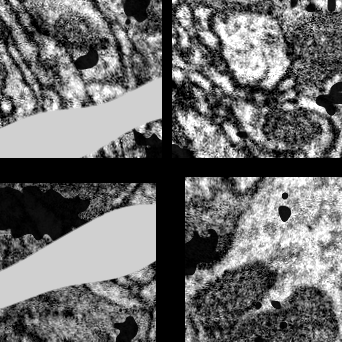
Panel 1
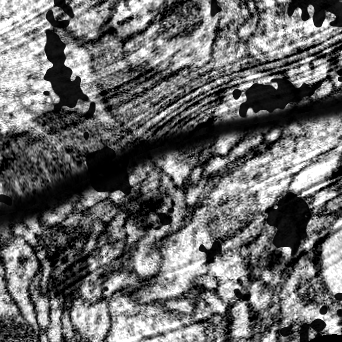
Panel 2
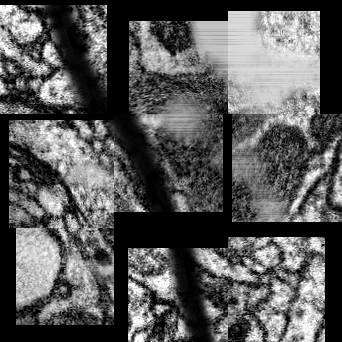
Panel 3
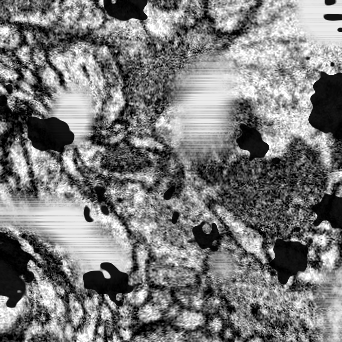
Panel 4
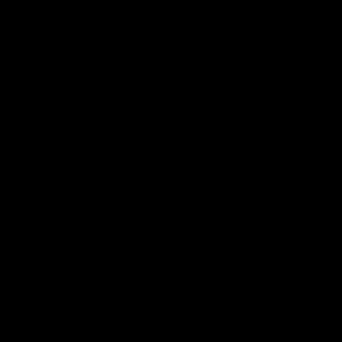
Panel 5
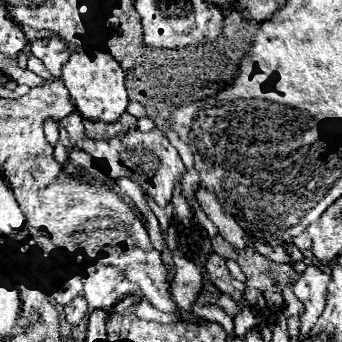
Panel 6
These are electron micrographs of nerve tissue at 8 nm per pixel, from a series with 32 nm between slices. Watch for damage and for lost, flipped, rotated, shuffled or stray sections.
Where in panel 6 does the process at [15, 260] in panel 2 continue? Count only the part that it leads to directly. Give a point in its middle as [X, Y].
[309, 289]

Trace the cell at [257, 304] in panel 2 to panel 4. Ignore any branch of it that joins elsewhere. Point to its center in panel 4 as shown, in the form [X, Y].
[76, 314]

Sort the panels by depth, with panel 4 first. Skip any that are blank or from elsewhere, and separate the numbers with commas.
4, 1, 3, 6, 2

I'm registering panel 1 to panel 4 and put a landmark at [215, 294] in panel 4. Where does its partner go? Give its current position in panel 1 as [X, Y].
[25, 330]

